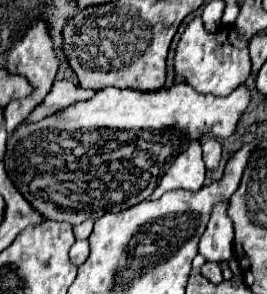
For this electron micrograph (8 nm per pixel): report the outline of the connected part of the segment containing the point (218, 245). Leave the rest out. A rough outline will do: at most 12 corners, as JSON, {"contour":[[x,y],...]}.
{"contour":[[228,201],[210,213],[200,239],[206,261],[232,259],[234,229]]}

